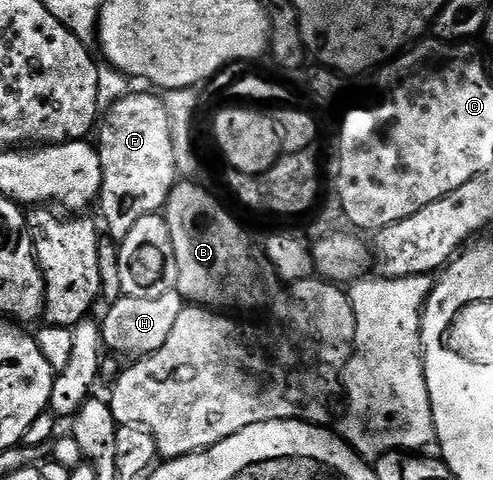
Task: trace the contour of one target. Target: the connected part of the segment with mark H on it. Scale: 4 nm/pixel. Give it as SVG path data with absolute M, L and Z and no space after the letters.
M169 290L158 298L130 298L121 295L108 308L100 324L100 338L105 349L117 352L120 356L139 358L162 350L166 338L170 338L170 326L178 319L178 314L186 307L186 301L179 292Z

